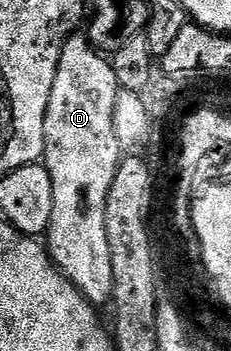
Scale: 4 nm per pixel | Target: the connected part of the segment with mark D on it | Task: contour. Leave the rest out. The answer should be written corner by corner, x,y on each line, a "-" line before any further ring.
77,32
65,41
63,52
59,56
59,68
55,72
55,84
51,88
51,100
47,104
47,116
45,117
45,153
43,155
43,165
49,169
51,184
53,185
53,207
51,208
51,220
47,231
47,249
49,257
52,258
54,266
65,275
75,289
94,308
101,308
104,302
108,303
113,296
113,269
111,268
111,244
107,240
107,228
105,227
105,209
107,208
107,196
111,192
111,184
115,180
117,170
122,164
123,147
115,136
115,100
119,93
119,87
115,80
112,61
102,51
95,49
89,43
88,37
84,33

